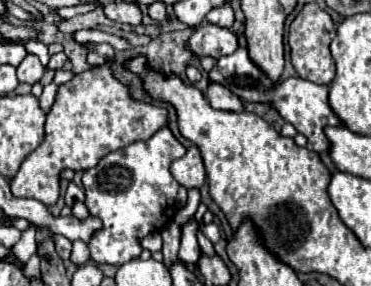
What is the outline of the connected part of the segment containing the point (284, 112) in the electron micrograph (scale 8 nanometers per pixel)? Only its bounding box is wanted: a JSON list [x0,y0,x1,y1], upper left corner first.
[208,47,342,153]

